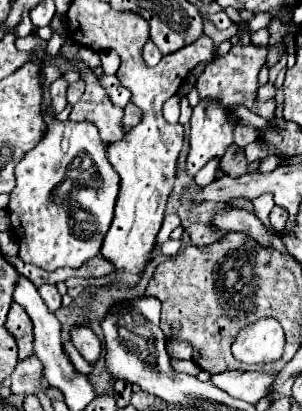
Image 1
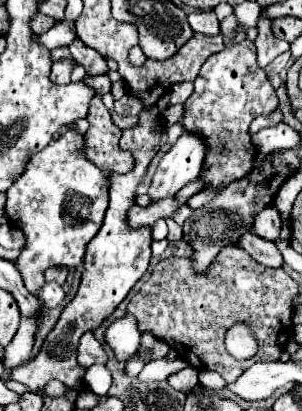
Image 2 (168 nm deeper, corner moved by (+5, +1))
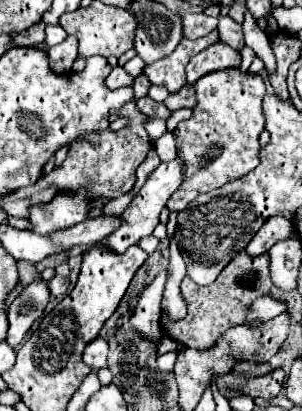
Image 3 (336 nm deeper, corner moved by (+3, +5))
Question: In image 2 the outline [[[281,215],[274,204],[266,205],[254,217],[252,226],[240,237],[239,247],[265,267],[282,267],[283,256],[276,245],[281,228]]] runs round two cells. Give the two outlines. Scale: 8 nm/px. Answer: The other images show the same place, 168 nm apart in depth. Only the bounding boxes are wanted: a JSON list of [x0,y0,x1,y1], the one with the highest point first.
[[251,204,281,241],[238,227,284,268]]

